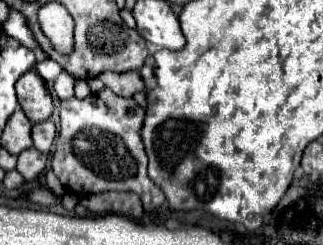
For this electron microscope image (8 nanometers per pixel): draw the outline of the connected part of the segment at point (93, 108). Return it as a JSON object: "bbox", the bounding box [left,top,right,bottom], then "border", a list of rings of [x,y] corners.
{"bbox":[52,88,166,210],"border":[[[108,88],[92,92],[84,100],[68,98],[60,102],[60,136],[52,156],[52,170],[74,194],[98,192],[136,192],[144,210],[154,210],[166,202],[164,192],[146,172],[148,156],[140,130],[144,126],[144,110],[132,98],[118,98]]]}

